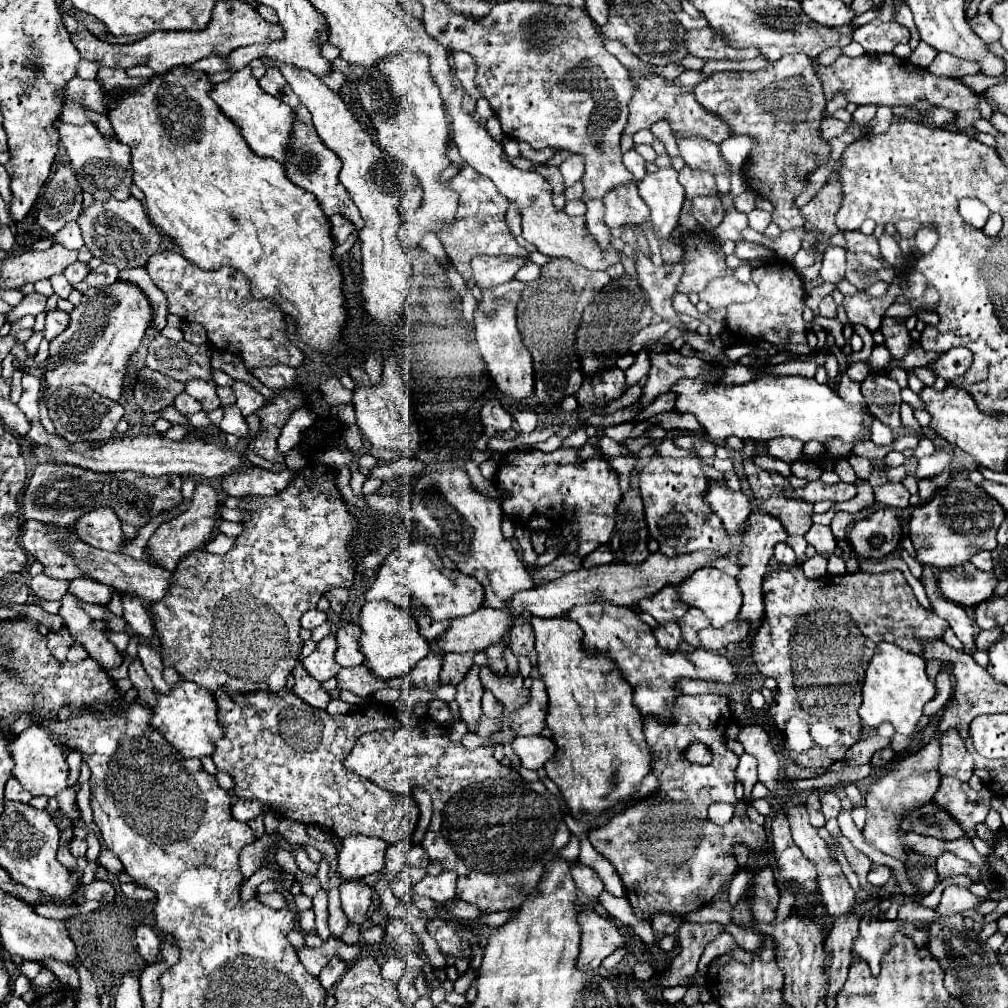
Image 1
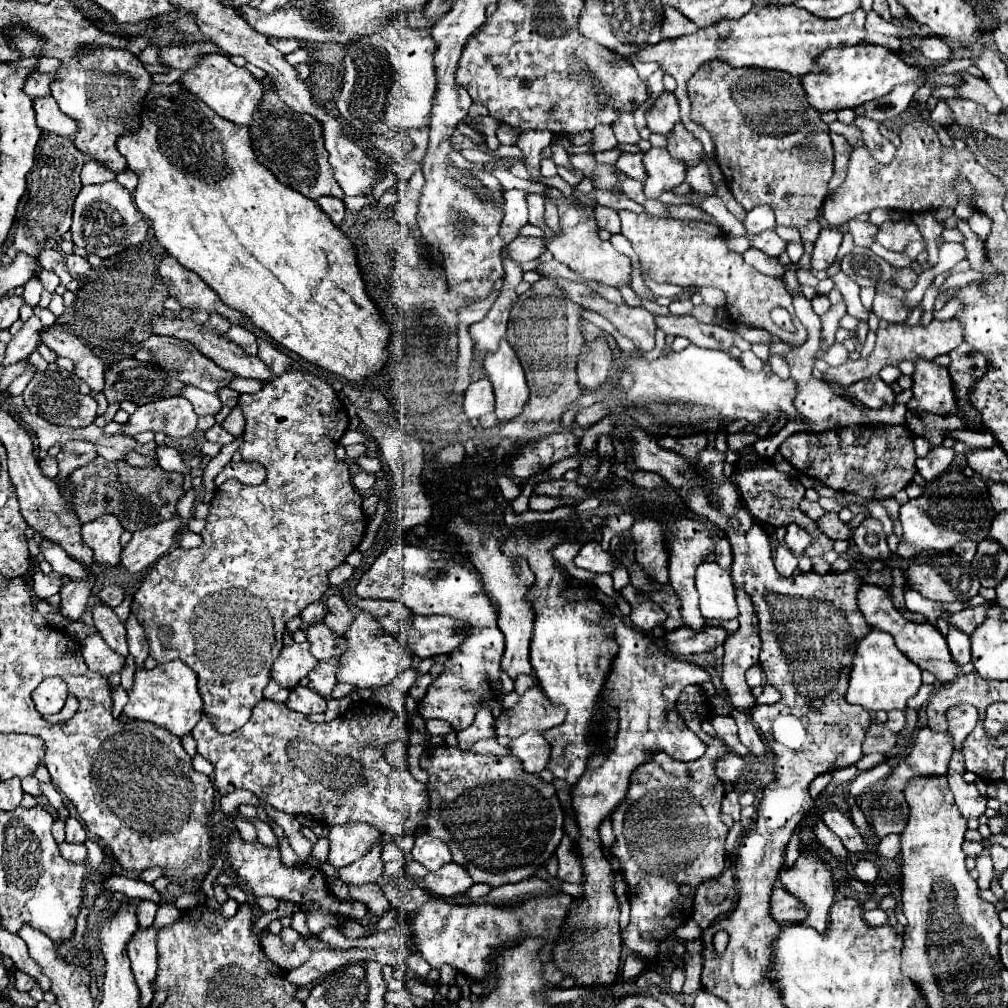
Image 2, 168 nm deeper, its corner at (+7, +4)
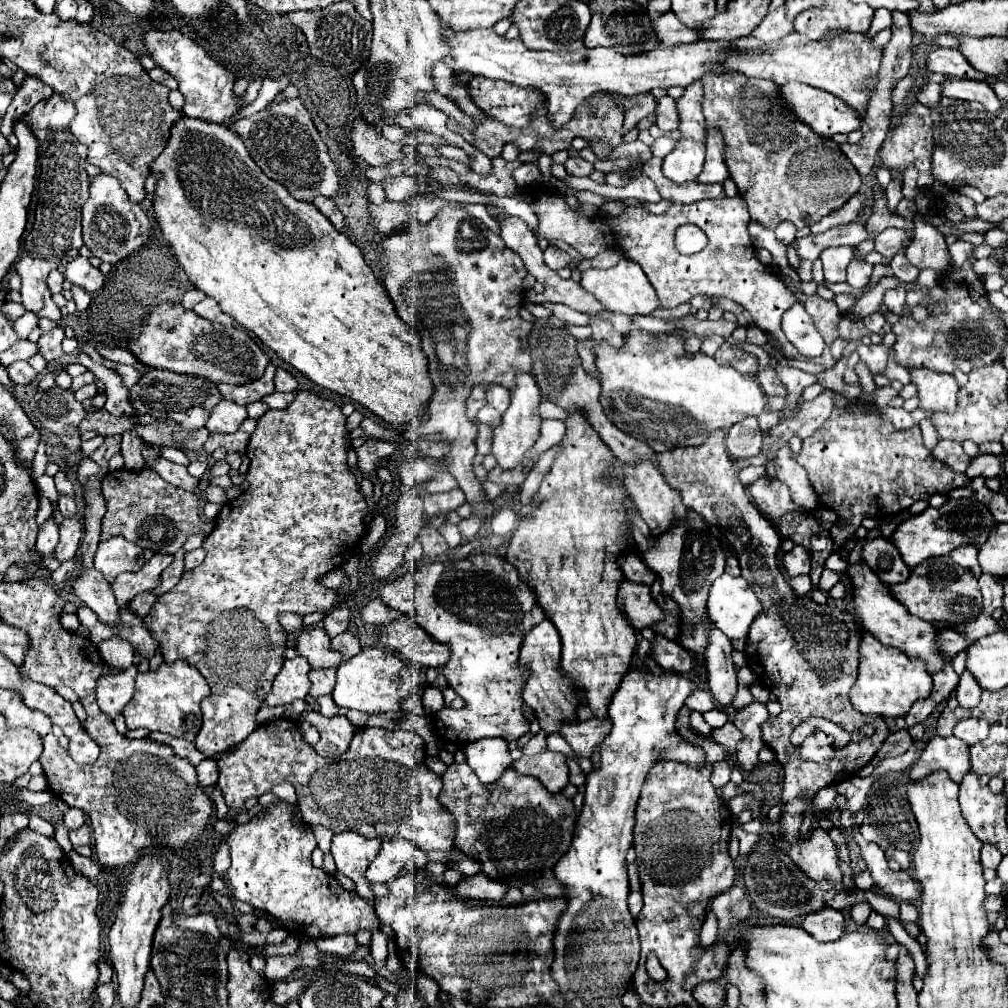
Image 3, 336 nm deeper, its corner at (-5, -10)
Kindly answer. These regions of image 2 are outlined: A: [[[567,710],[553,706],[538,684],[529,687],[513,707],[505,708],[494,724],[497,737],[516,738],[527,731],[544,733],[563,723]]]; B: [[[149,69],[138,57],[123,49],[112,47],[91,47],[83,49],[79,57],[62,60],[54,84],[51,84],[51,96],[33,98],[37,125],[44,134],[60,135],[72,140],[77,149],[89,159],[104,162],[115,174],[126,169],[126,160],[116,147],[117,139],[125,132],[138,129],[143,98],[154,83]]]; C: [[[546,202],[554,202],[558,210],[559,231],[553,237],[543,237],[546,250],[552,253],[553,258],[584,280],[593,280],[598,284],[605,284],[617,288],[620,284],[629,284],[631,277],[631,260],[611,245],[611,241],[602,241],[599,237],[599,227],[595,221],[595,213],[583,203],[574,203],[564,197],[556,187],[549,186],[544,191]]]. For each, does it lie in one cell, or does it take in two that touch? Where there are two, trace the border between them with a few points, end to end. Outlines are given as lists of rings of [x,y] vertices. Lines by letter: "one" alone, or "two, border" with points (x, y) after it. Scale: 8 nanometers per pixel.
A: one
B: two, border (51, 95), (58, 106), (76, 123), (77, 127), (73, 140)
C: one

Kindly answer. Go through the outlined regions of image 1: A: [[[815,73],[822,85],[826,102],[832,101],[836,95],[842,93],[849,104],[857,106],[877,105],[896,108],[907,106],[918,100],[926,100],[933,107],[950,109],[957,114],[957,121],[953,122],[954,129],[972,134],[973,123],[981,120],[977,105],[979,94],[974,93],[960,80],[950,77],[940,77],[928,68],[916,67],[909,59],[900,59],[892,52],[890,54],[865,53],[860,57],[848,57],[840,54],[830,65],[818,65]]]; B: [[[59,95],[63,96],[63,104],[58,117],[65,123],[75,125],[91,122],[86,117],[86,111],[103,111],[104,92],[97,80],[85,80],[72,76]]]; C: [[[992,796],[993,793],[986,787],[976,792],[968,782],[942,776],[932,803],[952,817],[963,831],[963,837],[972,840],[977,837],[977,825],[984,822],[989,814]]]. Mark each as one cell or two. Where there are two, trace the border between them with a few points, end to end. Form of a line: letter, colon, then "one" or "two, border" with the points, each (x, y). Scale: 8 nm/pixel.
A: one
B: one
C: one

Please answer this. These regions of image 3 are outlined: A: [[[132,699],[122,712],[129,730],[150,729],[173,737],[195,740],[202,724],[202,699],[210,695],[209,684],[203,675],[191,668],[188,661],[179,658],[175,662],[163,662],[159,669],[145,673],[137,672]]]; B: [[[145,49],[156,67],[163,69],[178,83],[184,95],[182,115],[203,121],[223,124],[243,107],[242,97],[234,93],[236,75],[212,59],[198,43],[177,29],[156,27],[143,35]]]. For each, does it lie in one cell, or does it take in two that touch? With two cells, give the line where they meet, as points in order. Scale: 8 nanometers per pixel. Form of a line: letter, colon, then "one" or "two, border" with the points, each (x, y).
A: one
B: one

